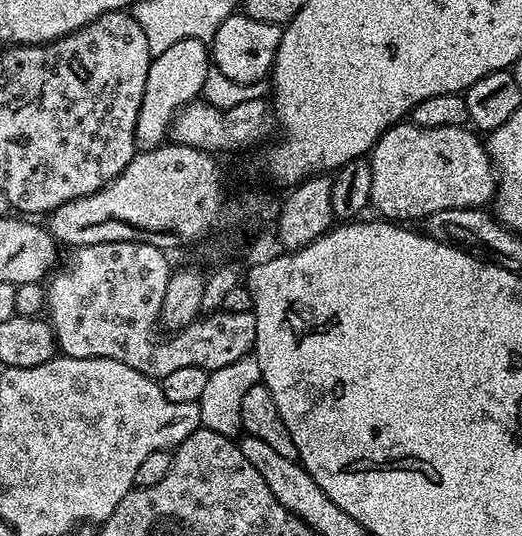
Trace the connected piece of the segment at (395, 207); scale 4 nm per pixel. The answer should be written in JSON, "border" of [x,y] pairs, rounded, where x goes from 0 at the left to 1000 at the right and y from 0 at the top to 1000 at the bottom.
{"border":[[[770,224],[759,235],[732,250],[728,261],[716,269],[703,293],[711,317],[711,362],[707,366],[709,386],[724,392],[728,405],[738,410],[751,410],[762,418],[791,418],[791,412],[812,410],[826,403],[826,396],[849,396],[849,388],[921,388],[931,381],[943,379],[952,353],[952,328],[944,315],[944,302],[937,297],[937,282],[931,267],[912,257],[916,252],[904,241],[891,235],[866,235],[864,239],[803,239],[791,233],[789,226]]]}

